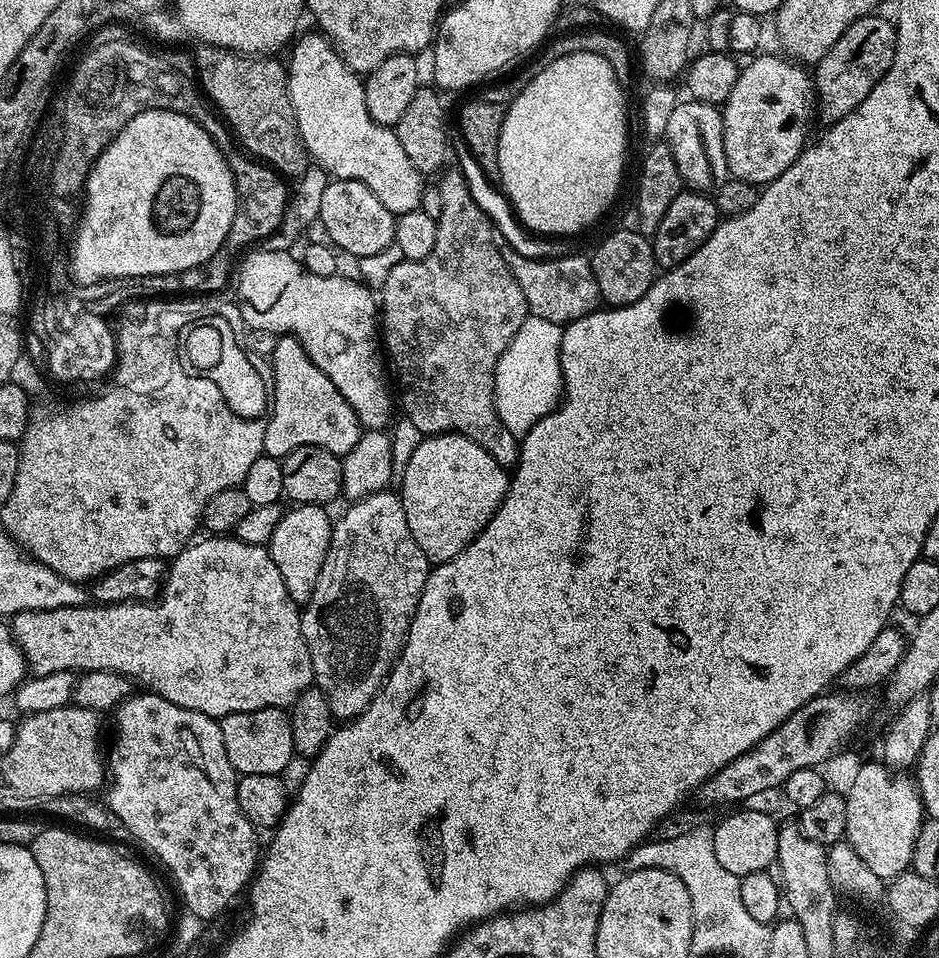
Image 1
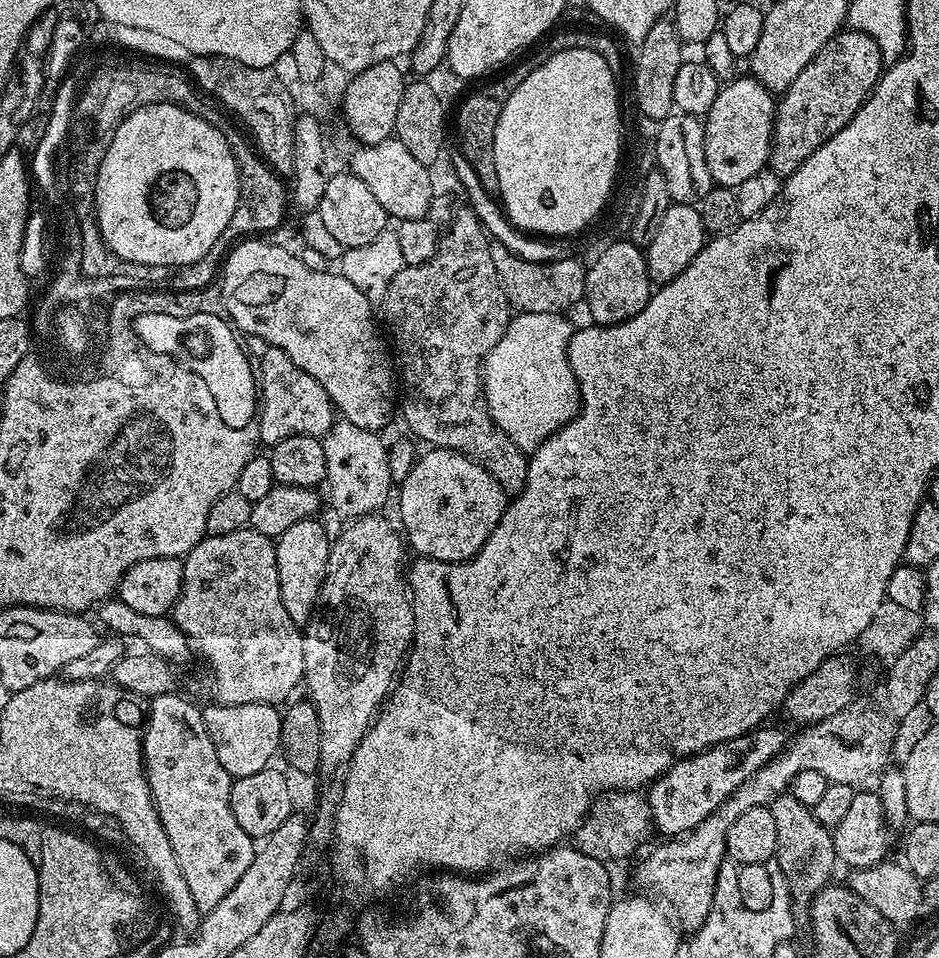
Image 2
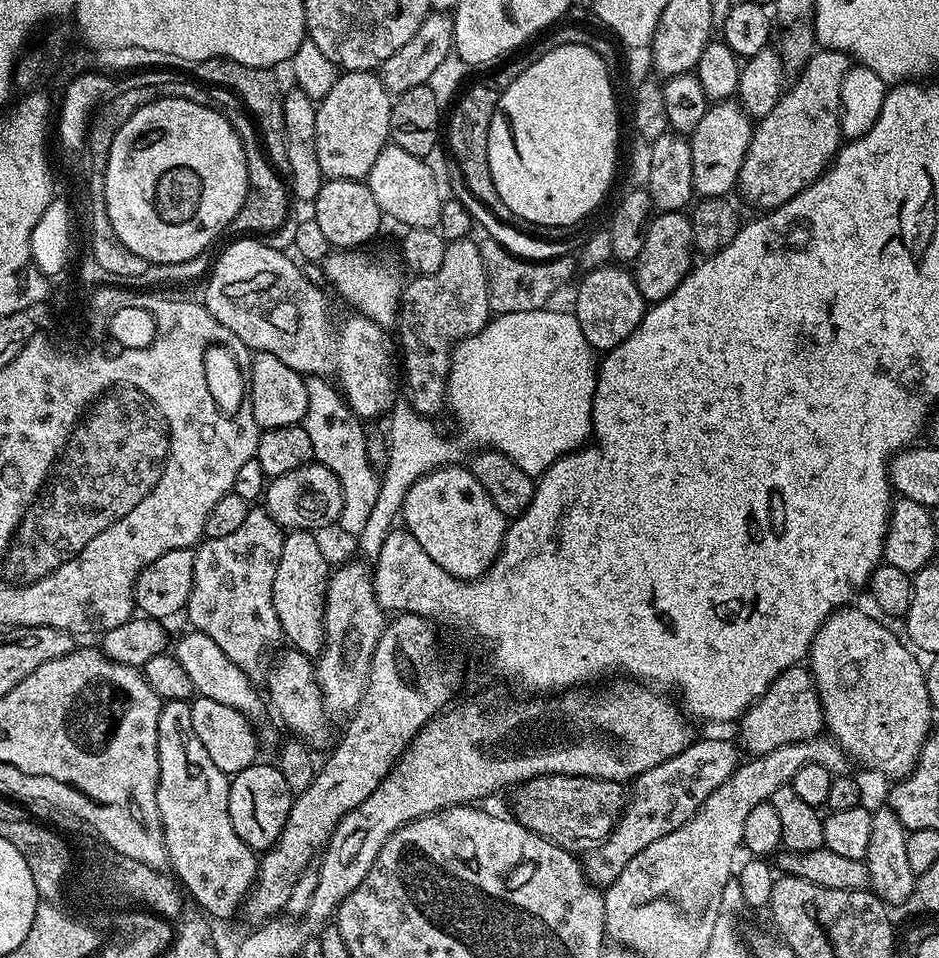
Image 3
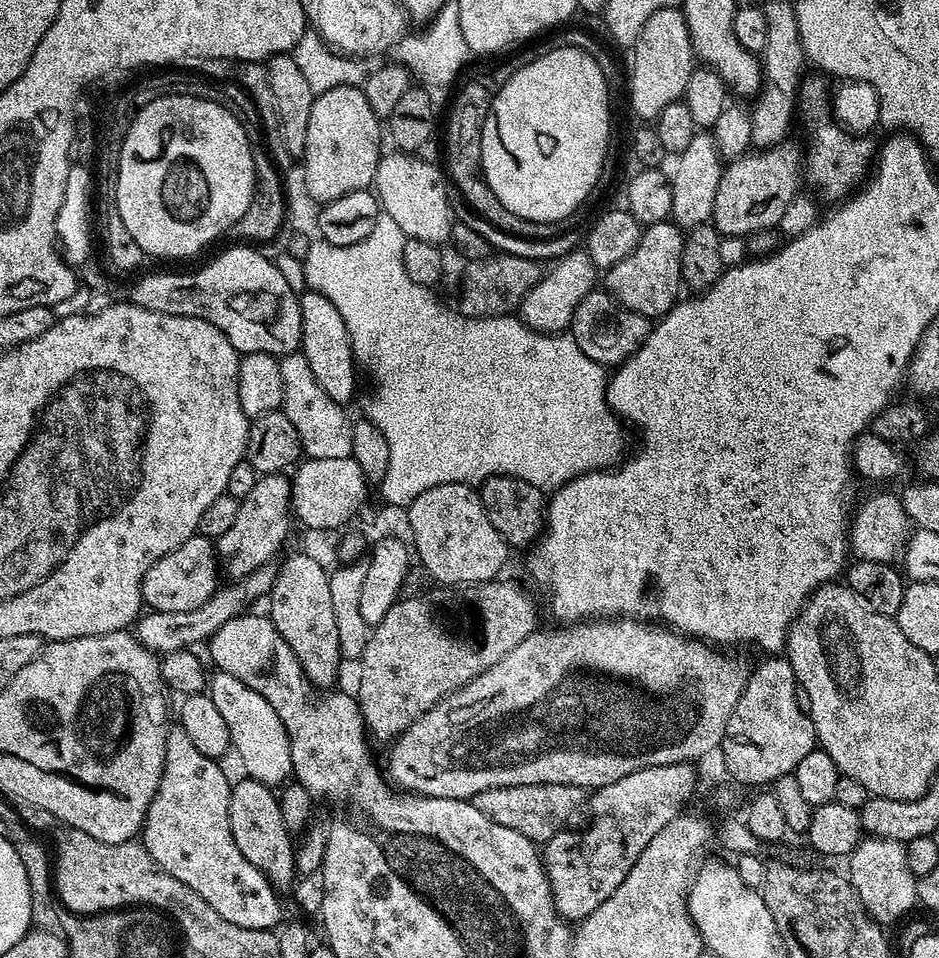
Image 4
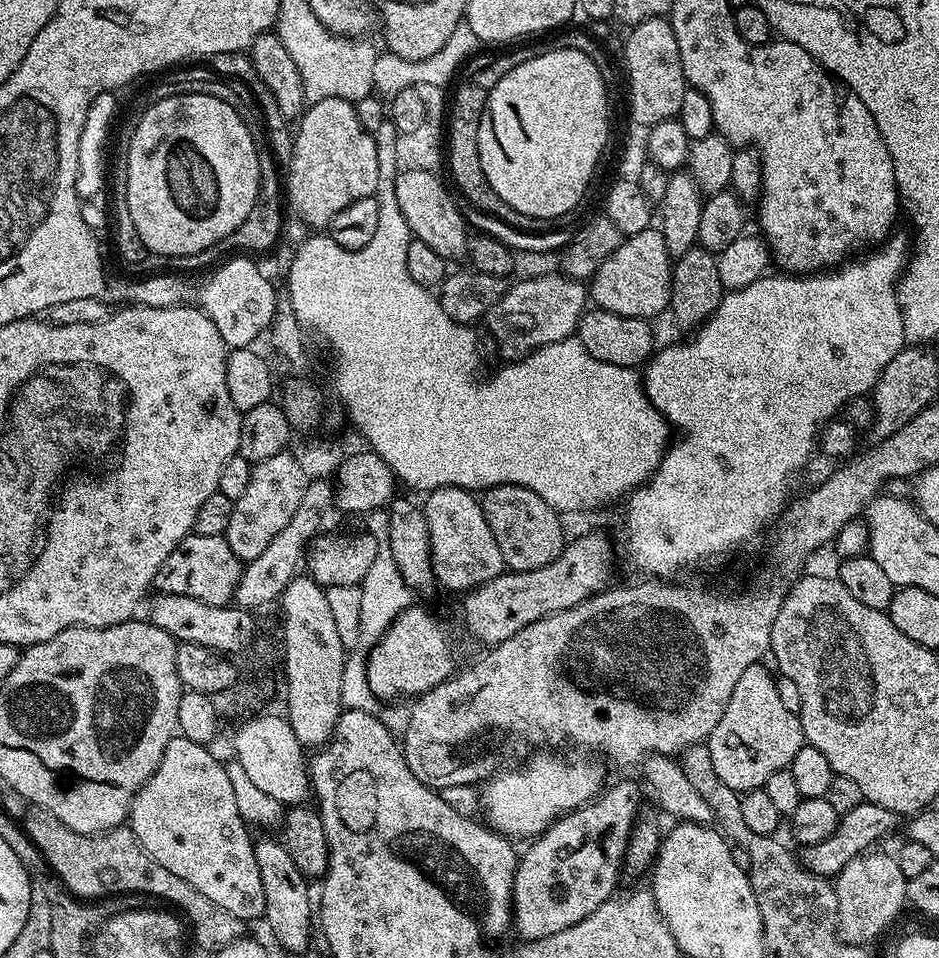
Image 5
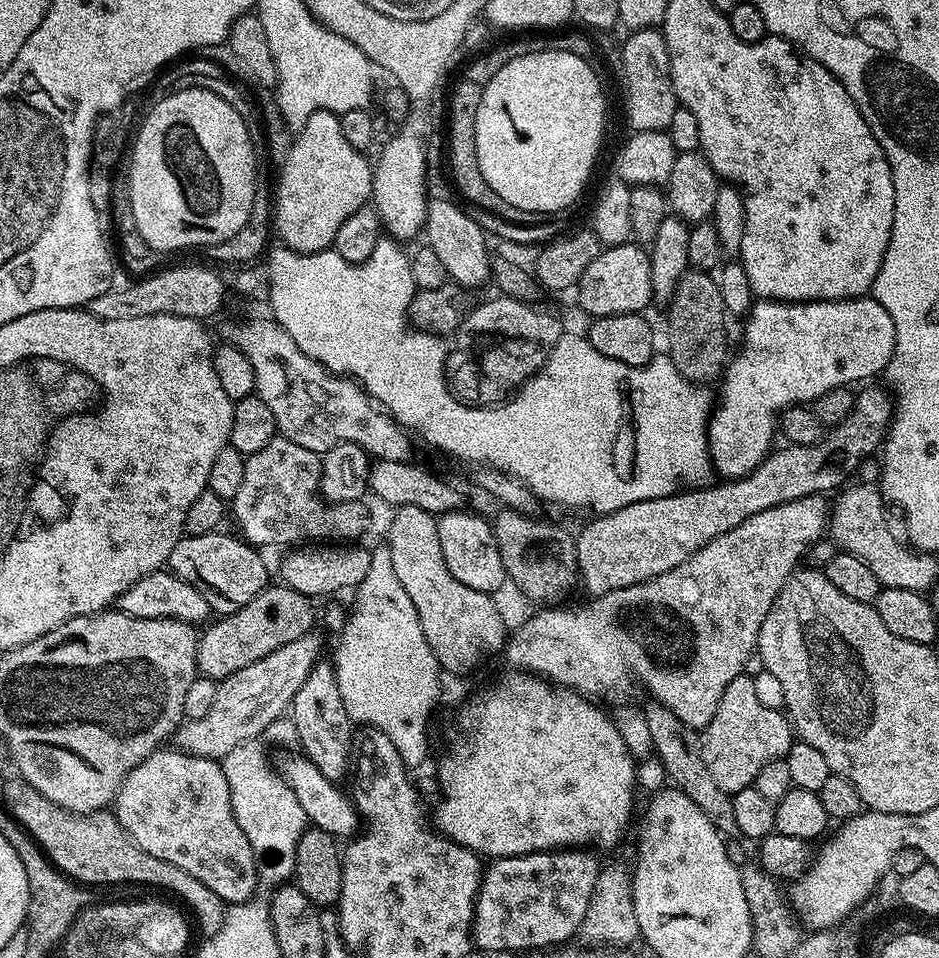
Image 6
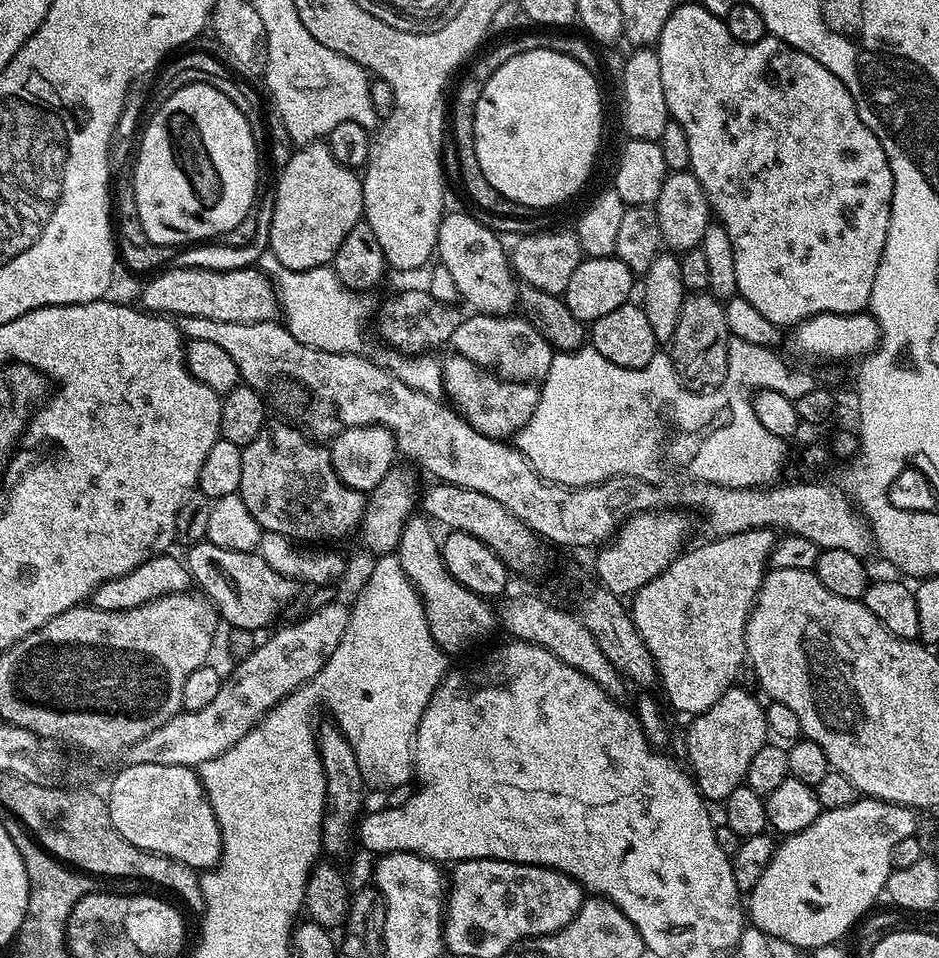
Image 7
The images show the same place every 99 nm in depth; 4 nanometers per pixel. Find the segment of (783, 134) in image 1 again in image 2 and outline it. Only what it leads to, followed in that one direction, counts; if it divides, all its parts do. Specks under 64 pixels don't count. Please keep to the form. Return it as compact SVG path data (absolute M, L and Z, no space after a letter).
M748 74L737 75L721 87L718 98L714 98L714 106L710 106L707 116L702 120L706 166L712 175L713 185L740 190L747 180L754 179L760 171L768 168L768 156L772 153L772 128L776 125L777 103L777 97Z

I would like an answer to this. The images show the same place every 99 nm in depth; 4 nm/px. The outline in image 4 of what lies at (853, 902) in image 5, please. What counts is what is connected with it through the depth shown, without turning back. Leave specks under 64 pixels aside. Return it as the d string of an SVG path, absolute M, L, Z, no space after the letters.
M865 835L860 844L847 857L846 877L856 891L861 906L879 925L889 926L900 920L913 907L917 907L916 881L910 866L906 866L904 845L890 838Z

